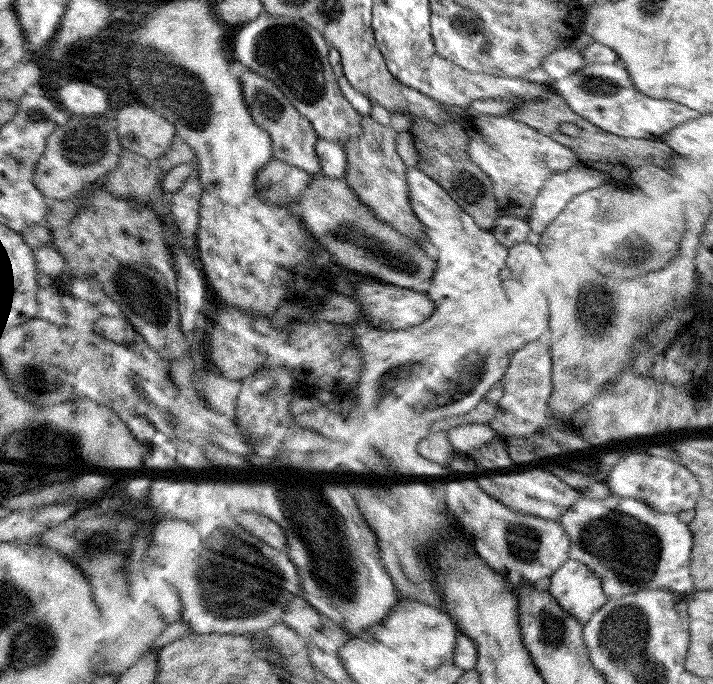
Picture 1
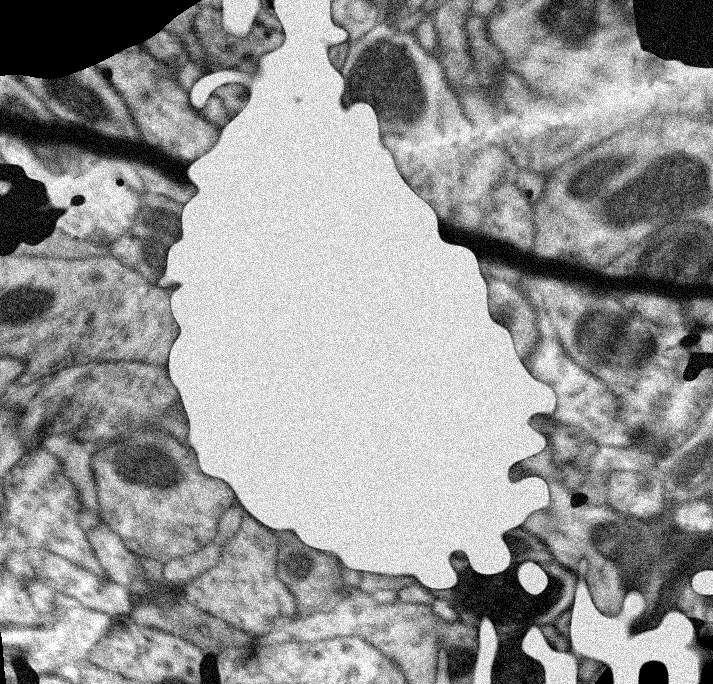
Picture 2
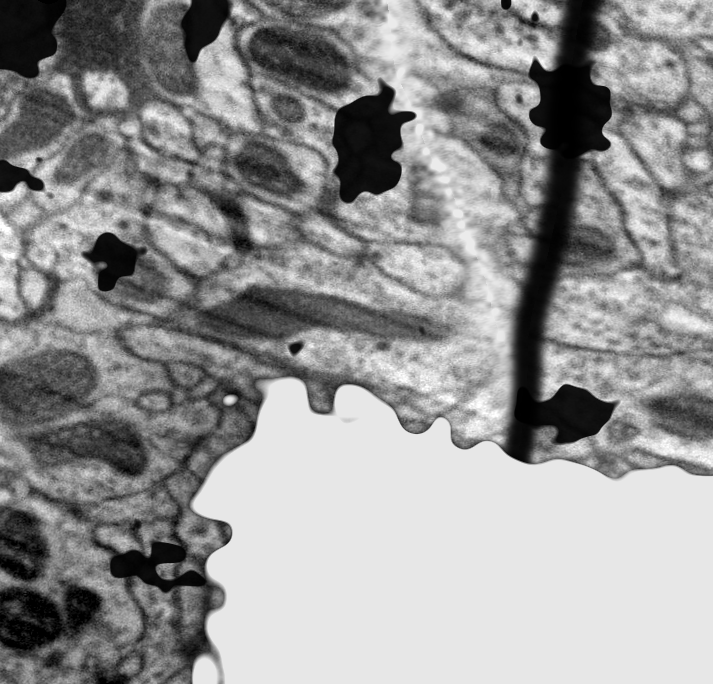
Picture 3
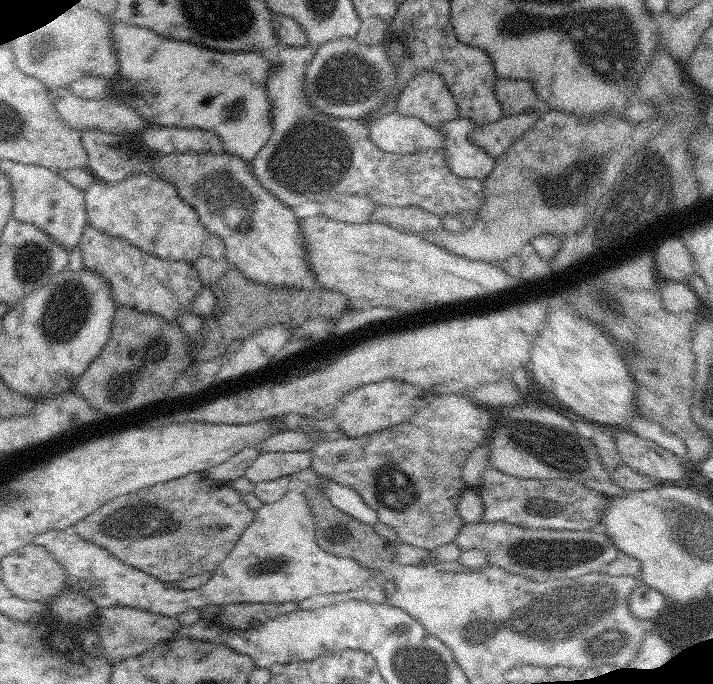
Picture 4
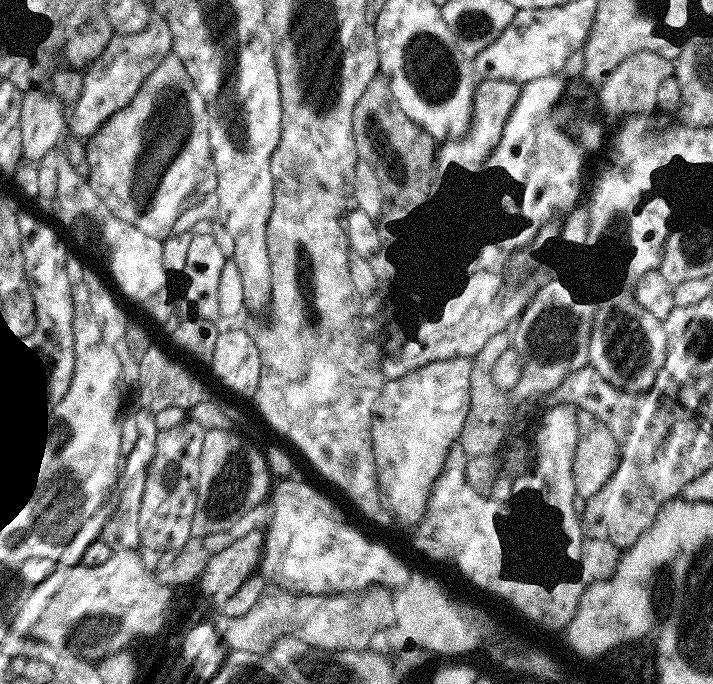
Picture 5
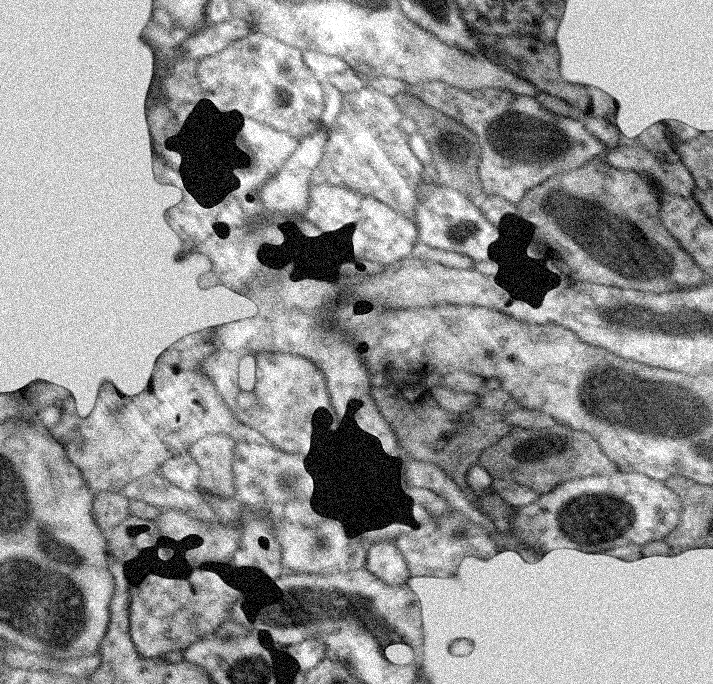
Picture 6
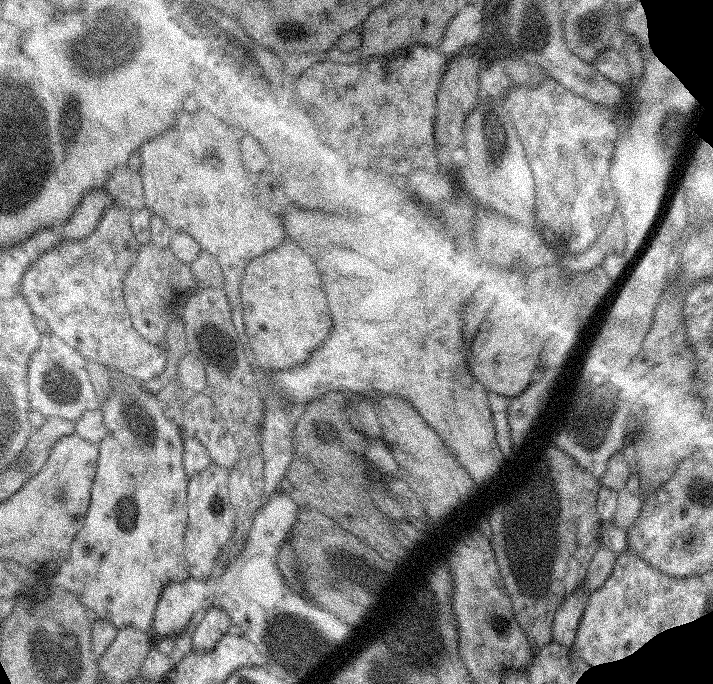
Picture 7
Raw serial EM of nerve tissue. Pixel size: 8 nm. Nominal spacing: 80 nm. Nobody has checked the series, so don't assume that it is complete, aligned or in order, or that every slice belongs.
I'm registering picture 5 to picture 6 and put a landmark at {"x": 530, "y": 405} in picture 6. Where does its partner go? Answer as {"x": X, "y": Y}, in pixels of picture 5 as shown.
{"x": 353, "y": 181}

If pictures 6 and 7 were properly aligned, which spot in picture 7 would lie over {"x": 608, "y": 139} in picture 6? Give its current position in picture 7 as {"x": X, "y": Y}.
{"x": 615, "y": 484}

